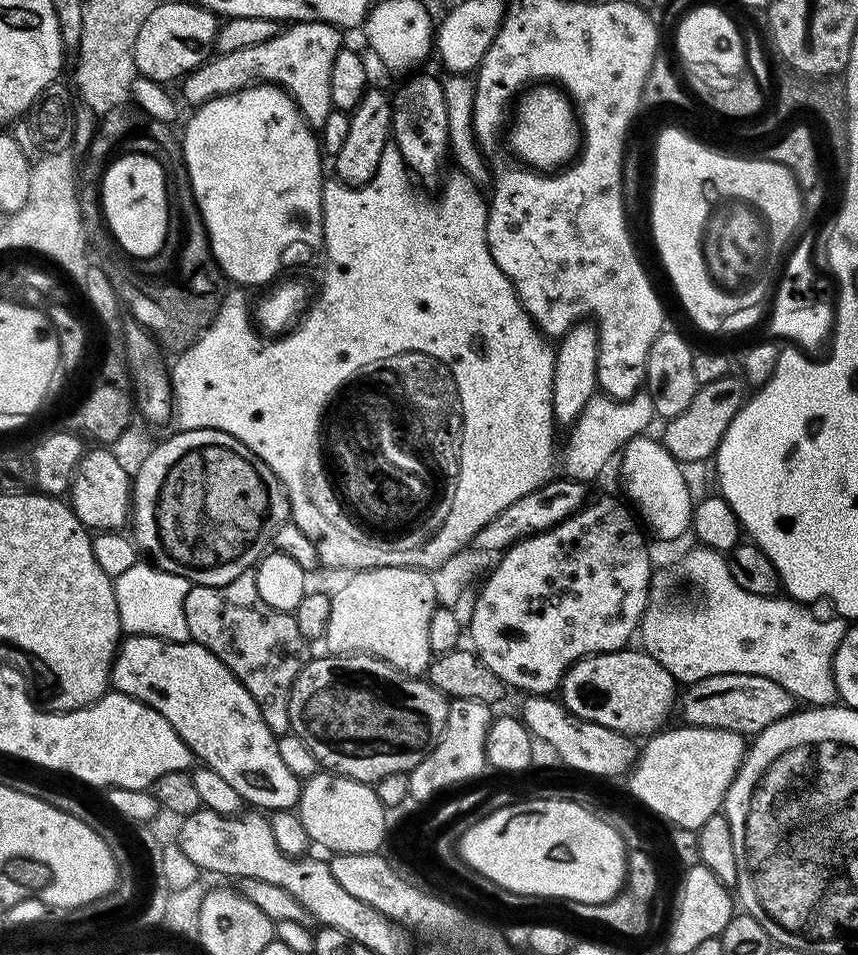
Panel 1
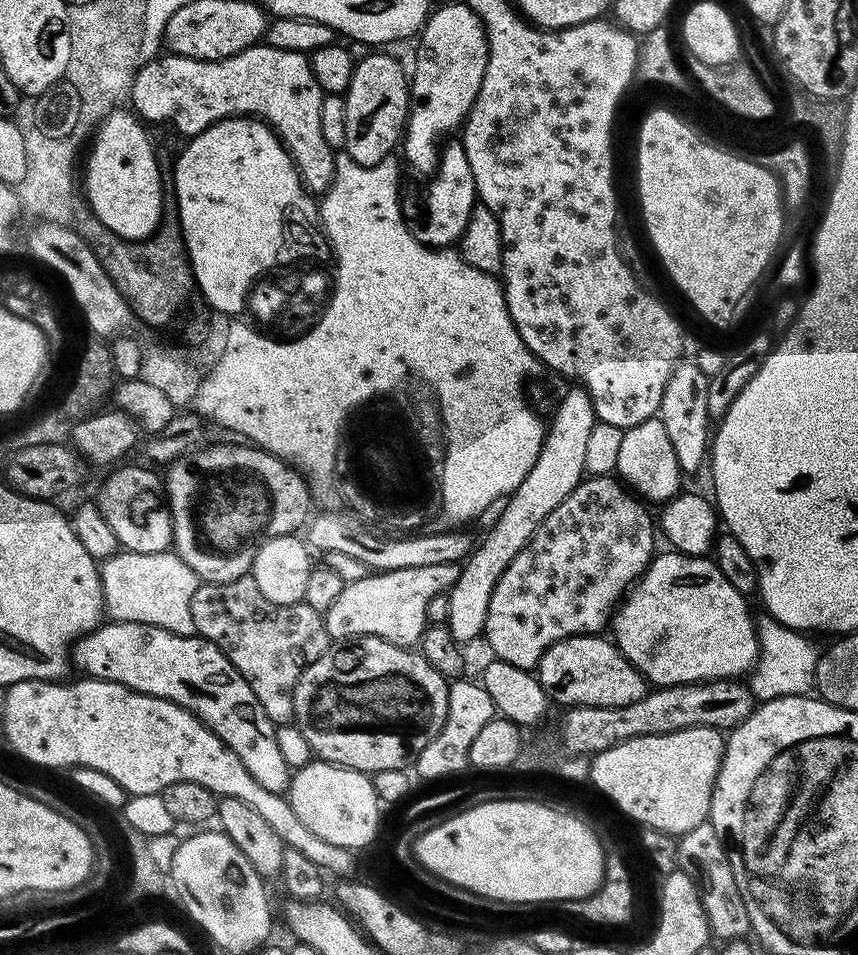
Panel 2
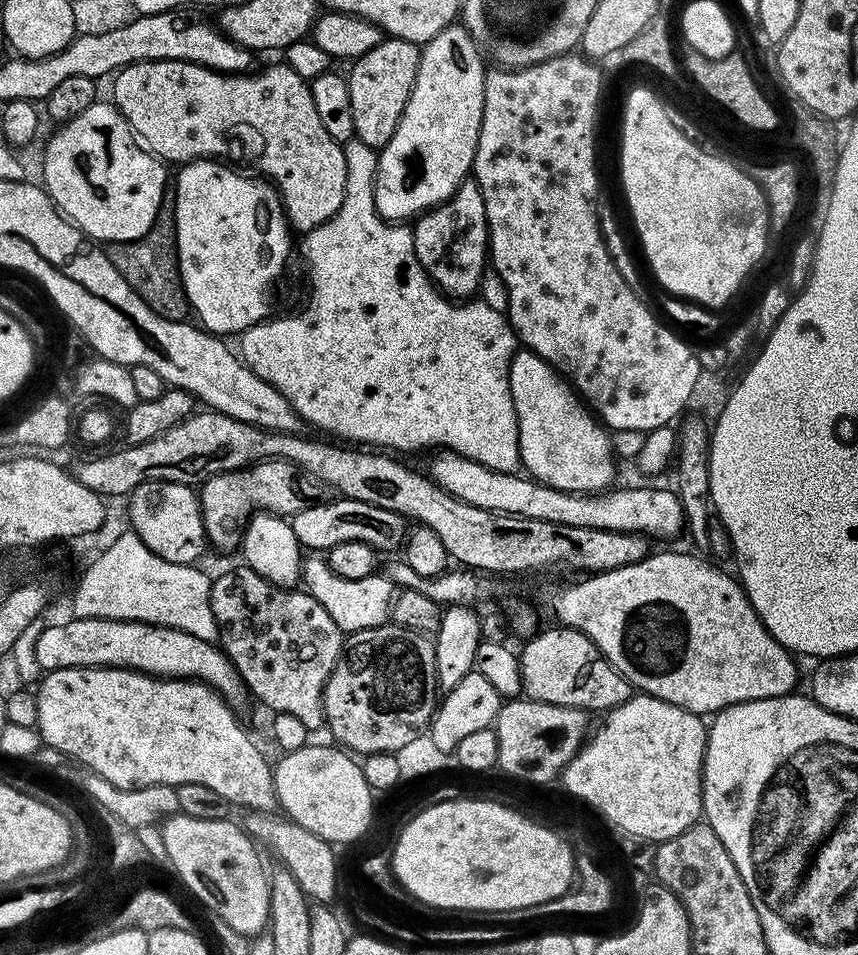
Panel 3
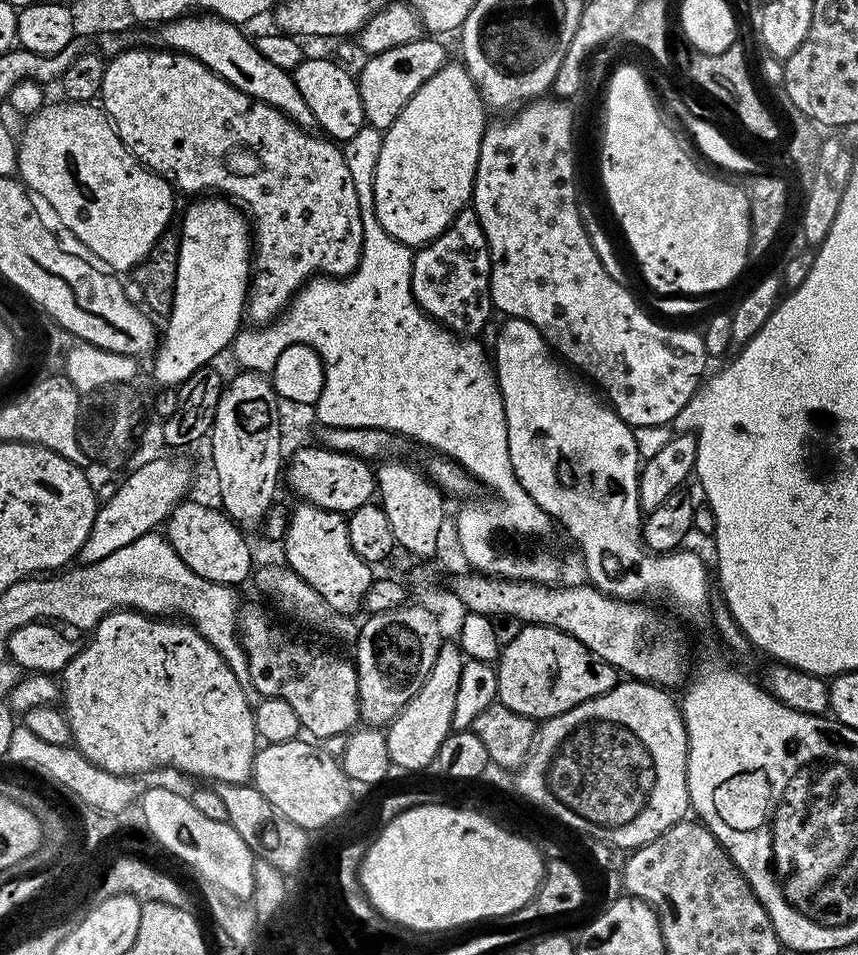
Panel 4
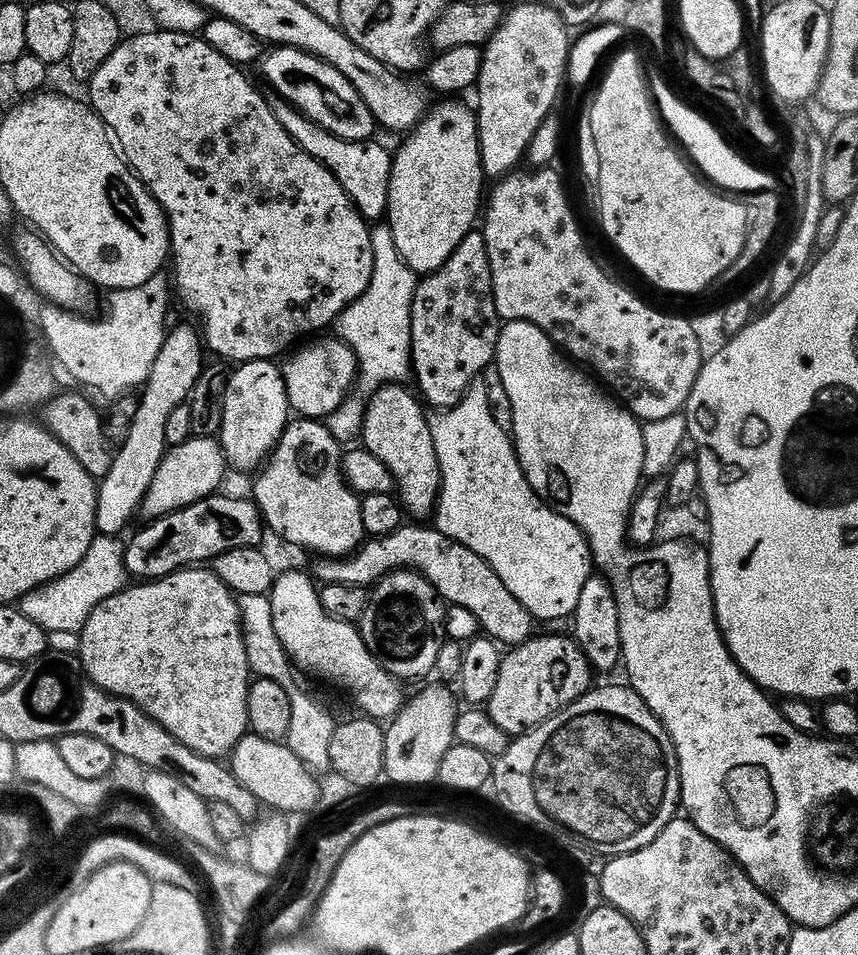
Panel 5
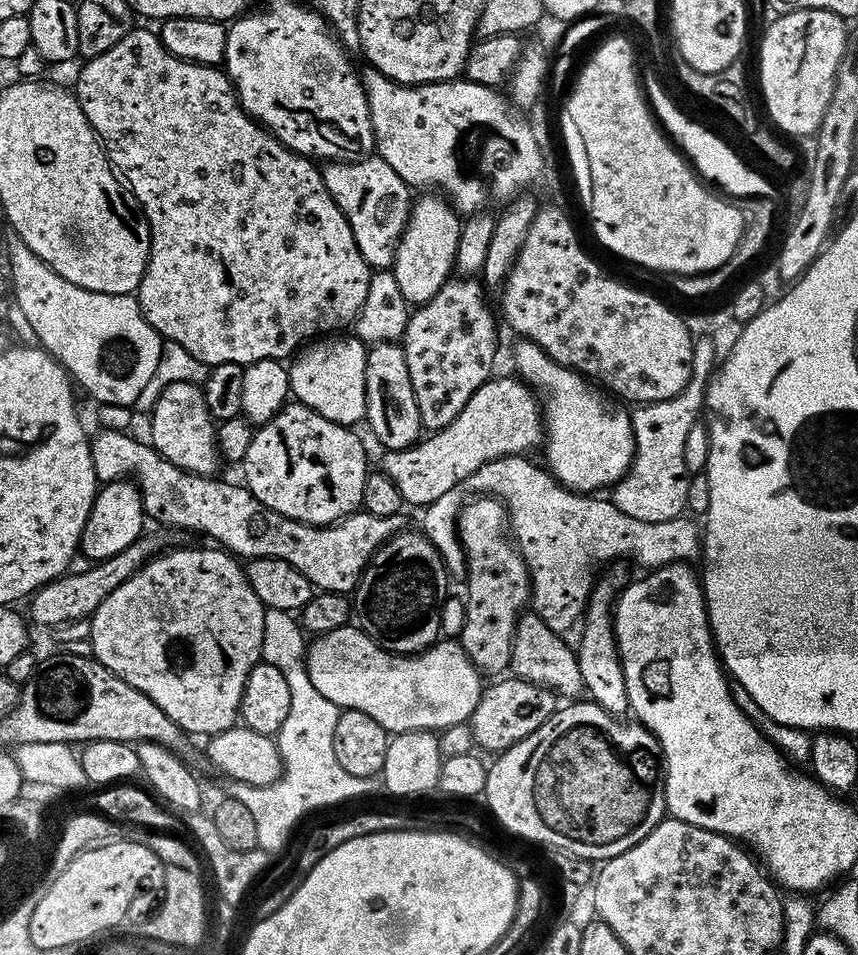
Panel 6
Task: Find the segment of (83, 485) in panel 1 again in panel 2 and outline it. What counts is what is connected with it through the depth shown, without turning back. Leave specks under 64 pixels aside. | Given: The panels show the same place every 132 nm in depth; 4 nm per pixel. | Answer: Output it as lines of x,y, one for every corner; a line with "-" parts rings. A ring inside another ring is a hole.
127,464
113,467
100,493
94,497
102,518
106,518
114,530
117,545
125,552
154,554
169,551
172,548
172,515
168,513
161,477
155,476
151,467
139,468
136,464

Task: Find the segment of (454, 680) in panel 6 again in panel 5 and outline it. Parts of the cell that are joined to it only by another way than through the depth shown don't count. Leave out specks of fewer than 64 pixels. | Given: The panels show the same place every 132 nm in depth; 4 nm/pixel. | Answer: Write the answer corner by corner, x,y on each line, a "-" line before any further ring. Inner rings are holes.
277,571
272,587
266,593
278,642
282,642
289,661
299,671
301,668
320,680
329,680
340,688
348,688
349,694
356,699
356,704
360,707
357,709
363,715
373,718
395,716
406,699
406,692
400,689
403,688
401,681
391,676
372,657
355,623
330,618
330,614
322,610
317,585
313,577
307,571
304,572

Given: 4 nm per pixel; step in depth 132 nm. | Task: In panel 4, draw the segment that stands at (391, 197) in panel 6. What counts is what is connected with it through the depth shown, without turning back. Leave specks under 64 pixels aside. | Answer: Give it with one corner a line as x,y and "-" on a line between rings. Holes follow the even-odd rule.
185,14
177,16
174,20
166,20
163,24
149,24
136,26
131,30
106,32
99,37
98,48
108,58
117,56
127,48
185,52
187,56
193,56
195,60
202,62
202,66
214,70
214,74
230,82
230,86
242,90
242,94
286,114
299,128
315,129
316,119
306,98
302,98
302,90
298,90
295,75
281,70
279,66
274,66
274,62
268,61
258,50
255,39
251,35
248,37
244,31
241,25
224,20
221,16

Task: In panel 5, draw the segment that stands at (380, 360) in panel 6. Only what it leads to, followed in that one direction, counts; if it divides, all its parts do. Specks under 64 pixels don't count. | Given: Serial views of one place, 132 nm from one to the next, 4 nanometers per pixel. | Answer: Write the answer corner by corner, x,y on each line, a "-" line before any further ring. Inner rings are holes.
400,382
381,384
367,397
359,439
362,446
370,450
370,454
374,454
386,470
390,470
394,492
403,511
407,515
409,512
412,518
428,518
433,515
440,498
442,473
438,466
438,454
434,450
434,438
430,438
425,405
411,387
404,387
408,386

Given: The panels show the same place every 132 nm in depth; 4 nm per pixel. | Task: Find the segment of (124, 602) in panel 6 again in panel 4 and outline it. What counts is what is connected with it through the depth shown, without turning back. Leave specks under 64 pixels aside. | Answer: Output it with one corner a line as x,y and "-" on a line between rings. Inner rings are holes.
121,610
103,616
95,628
91,629
90,636
92,636
92,641
85,648
83,645
77,651
76,657
64,667
62,673
62,679
64,679
62,713
68,720
71,743
77,752
82,753
94,766
120,777
141,774
160,767
177,768
188,776
200,780
202,778
204,780
201,781
216,784
243,784
246,778
251,777
258,751
258,737
254,726
253,705
248,704
249,693
245,685
240,684
238,678
234,678
234,670
226,666
222,654
218,654
218,650
214,650
214,646
210,646
210,642
206,642
206,638
202,638
202,634
198,634
196,628
176,618
153,618
145,612

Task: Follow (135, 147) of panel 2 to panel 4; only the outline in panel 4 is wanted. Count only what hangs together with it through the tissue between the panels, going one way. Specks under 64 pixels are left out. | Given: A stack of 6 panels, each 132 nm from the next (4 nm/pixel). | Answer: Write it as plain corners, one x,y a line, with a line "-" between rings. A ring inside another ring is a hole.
45,103
44,108
27,121
16,150
16,172
29,193
40,195
52,207
53,214
72,231
73,238
82,247
89,248
105,269
116,274
131,273
169,231
174,189
137,160
116,133
112,121
95,103
59,103

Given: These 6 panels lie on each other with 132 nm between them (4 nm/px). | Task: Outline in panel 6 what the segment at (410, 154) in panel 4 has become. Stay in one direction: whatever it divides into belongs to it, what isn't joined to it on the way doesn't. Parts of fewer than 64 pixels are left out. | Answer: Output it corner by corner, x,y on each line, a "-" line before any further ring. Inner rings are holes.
424,194
415,201
412,213
408,215
408,225
396,247
396,259
390,271
402,290
402,298
410,306
430,302
438,290
453,275
456,266
456,251
462,223
461,213
440,194

